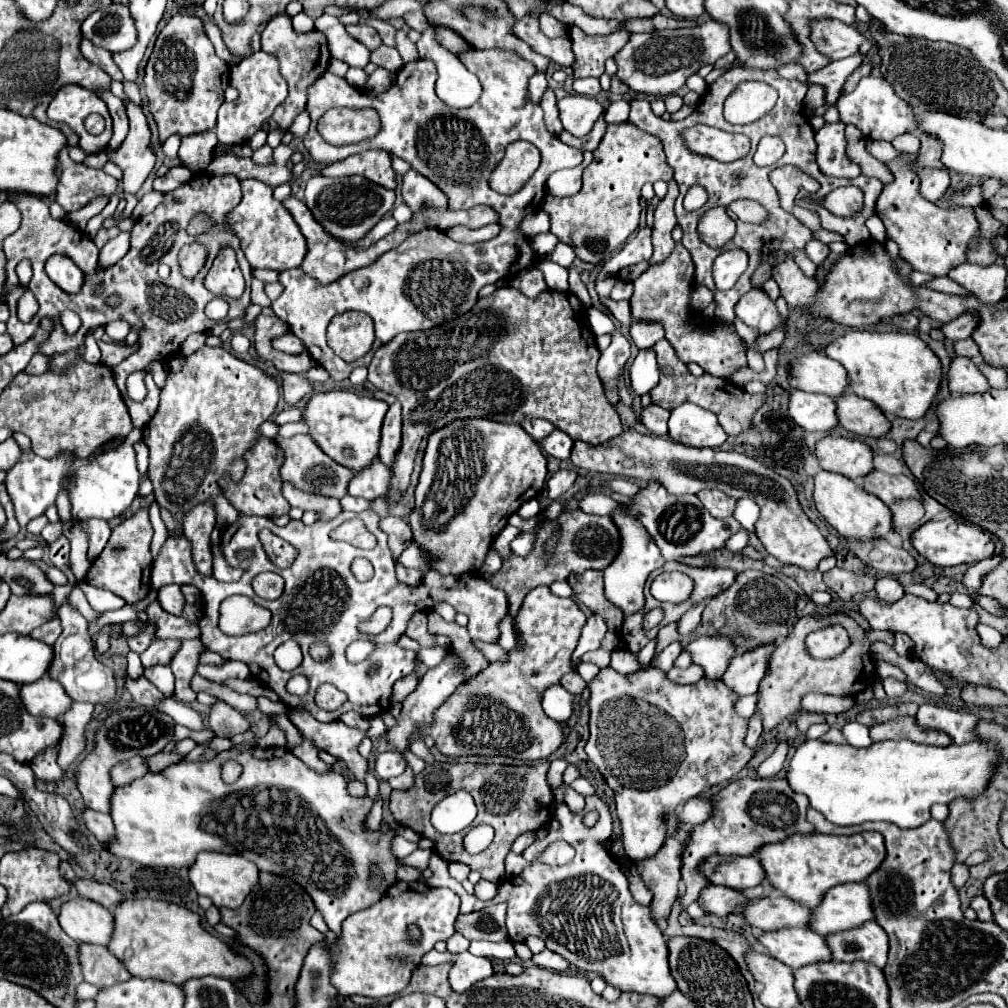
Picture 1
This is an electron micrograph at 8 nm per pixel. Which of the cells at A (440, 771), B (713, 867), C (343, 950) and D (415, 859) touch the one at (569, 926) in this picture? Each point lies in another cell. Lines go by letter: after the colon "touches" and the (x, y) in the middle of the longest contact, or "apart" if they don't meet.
A: touches (439, 856)
B: apart
C: touches (448, 888)
D: touches (429, 860)

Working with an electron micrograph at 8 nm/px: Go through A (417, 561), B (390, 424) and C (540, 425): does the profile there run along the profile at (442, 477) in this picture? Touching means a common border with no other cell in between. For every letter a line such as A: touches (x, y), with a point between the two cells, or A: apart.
A: touches (426, 554)
B: apart
C: touches (528, 434)

